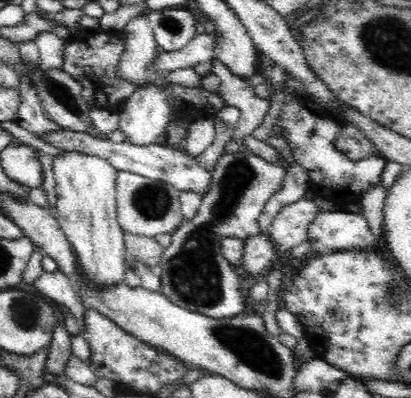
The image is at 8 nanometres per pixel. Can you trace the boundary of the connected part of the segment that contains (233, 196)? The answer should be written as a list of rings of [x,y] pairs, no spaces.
[[[249,150],[239,151],[236,153],[227,153],[219,158],[211,174],[211,186],[207,194],[202,196],[202,202],[197,210],[197,214],[189,220],[182,222],[181,226],[171,234],[171,244],[163,250],[161,262],[157,267],[157,272],[161,277],[161,291],[169,301],[177,306],[201,312],[209,317],[222,319],[236,317],[245,314],[248,307],[245,297],[239,289],[239,277],[235,274],[233,266],[220,252],[221,239],[225,237],[235,237],[238,239],[247,239],[251,236],[262,234],[258,218],[269,202],[269,198],[281,190],[281,184],[285,180],[285,169],[266,162],[263,158],[256,156]]]

